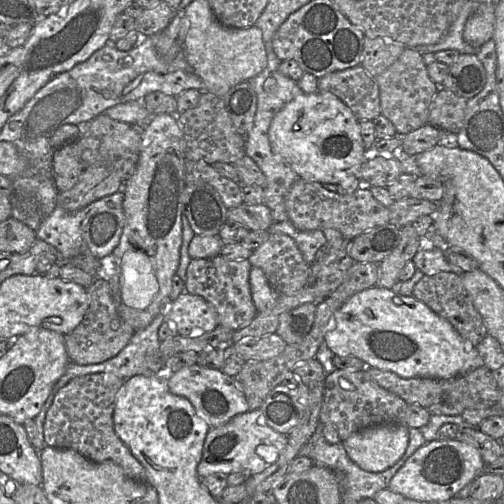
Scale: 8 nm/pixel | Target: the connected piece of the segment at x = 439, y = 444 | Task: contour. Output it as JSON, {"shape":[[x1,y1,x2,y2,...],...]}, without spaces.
{"shape":[[457,439,425,443,418,448,390,480,388,489,405,498,431,503,450,500,485,469,480,452]]}

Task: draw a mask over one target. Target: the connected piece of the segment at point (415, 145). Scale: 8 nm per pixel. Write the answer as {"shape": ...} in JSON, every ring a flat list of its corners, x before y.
{"shape":[[425,124,401,137,400,155,416,156,437,144,456,143,456,134,445,132,431,124]]}

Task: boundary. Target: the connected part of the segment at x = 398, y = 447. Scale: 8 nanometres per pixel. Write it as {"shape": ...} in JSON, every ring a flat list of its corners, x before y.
{"shape":[[382,424,351,434,344,442,350,459,367,472,382,472,393,466,405,453,409,428]]}

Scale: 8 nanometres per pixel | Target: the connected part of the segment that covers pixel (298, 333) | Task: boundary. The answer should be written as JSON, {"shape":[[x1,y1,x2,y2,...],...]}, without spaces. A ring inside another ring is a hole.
{"shape":[[306,303,280,316,276,333,286,344,299,344,305,339,314,324,316,306]]}

